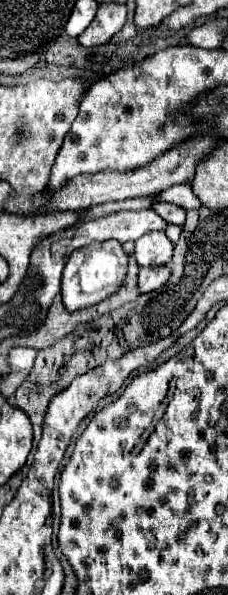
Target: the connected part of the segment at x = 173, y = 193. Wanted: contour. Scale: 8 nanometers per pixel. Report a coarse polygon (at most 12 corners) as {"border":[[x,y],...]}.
{"border":[[189,184],[171,186],[153,196],[155,202],[171,202],[185,210],[199,208]]}

